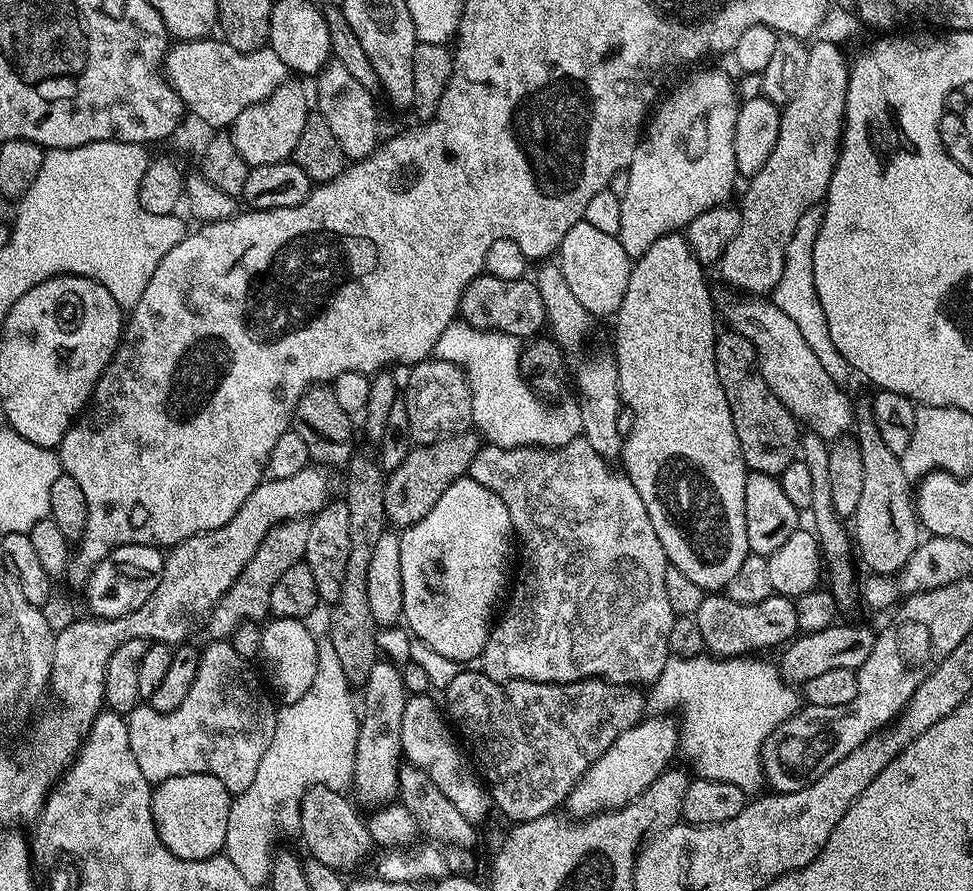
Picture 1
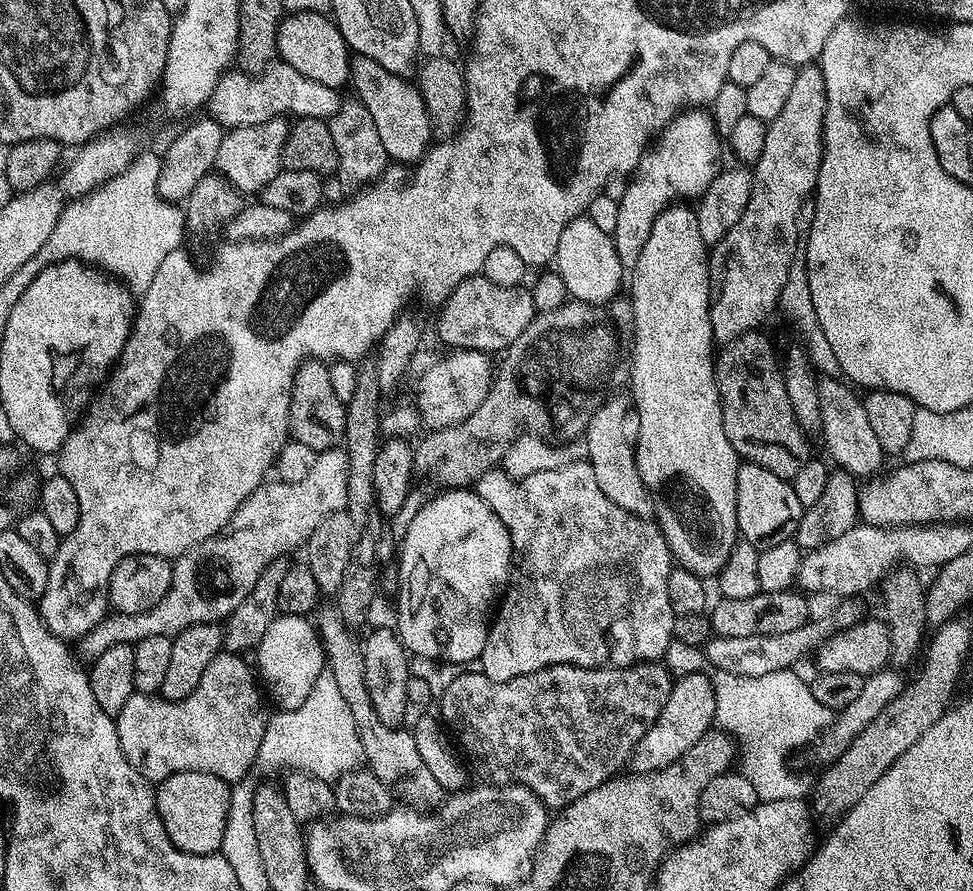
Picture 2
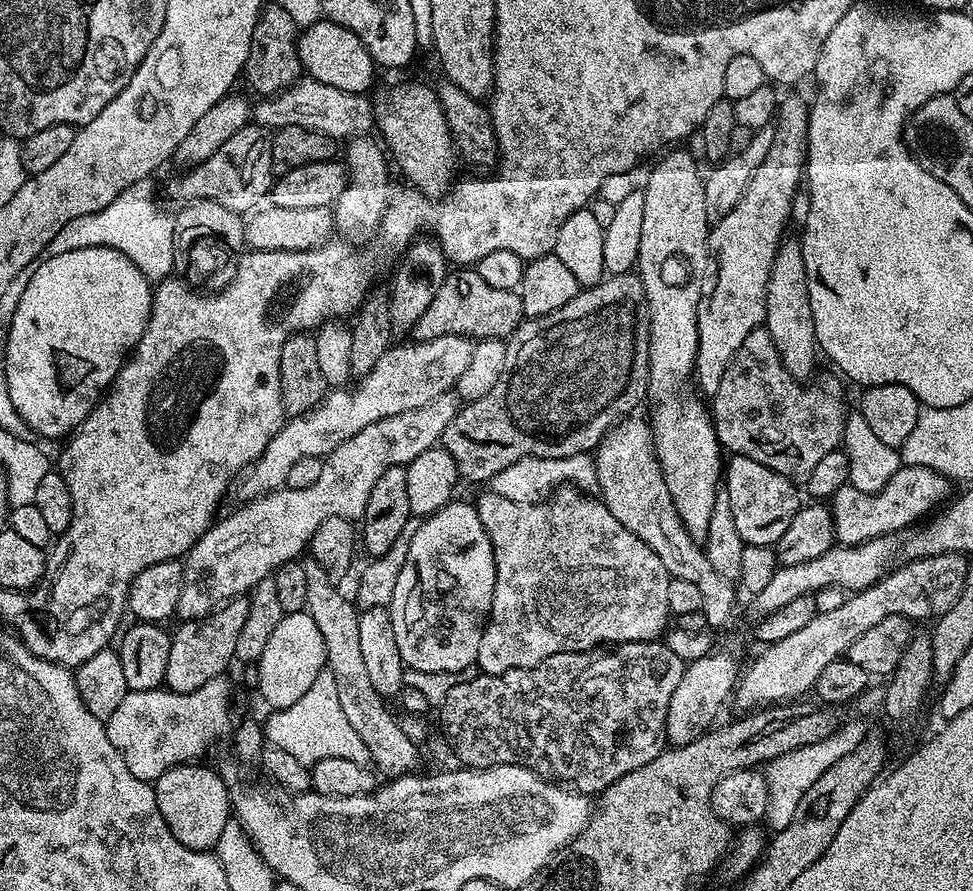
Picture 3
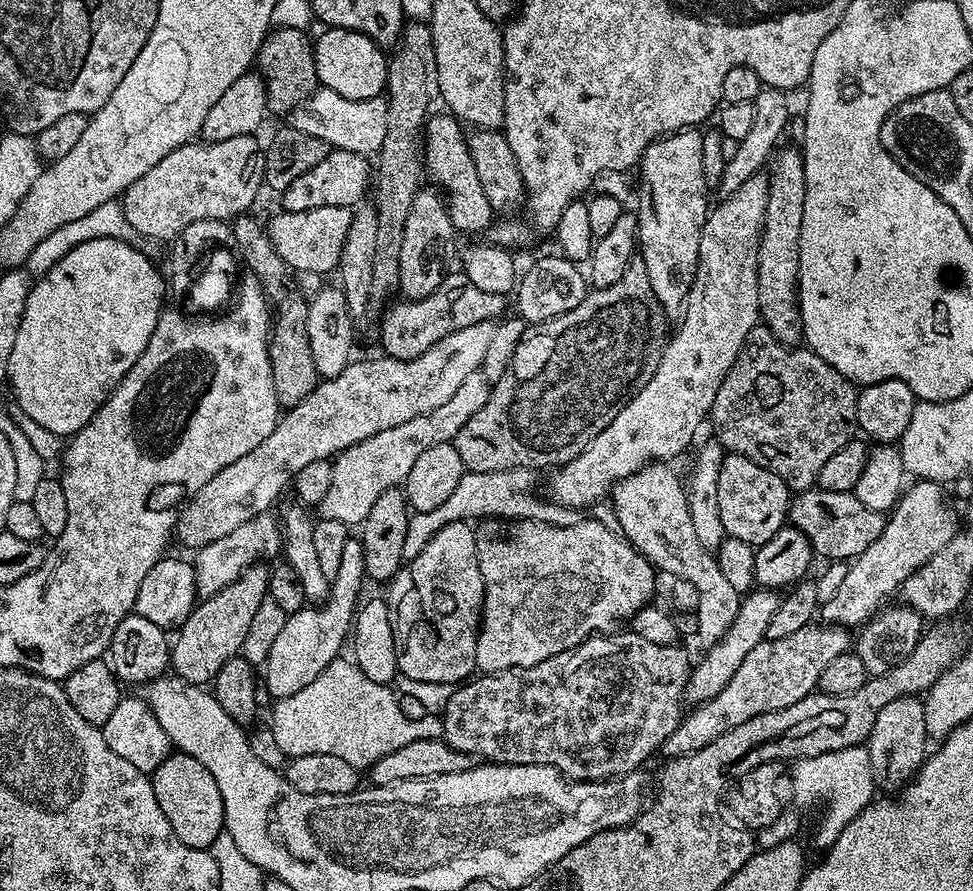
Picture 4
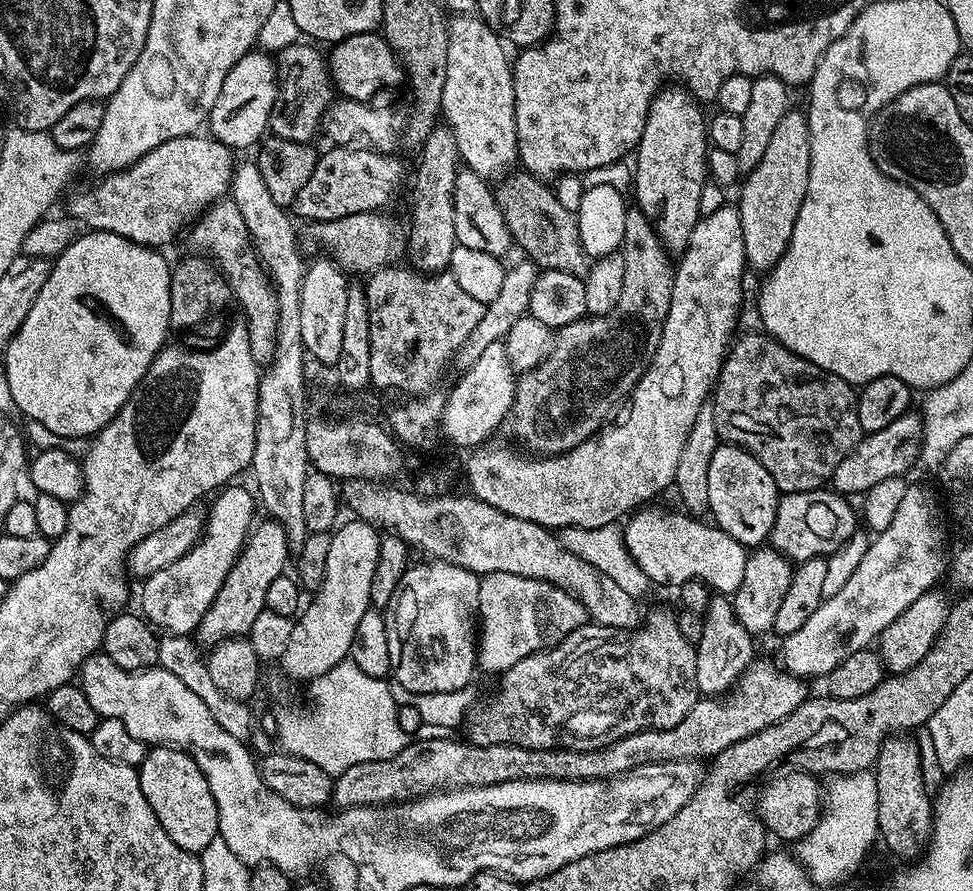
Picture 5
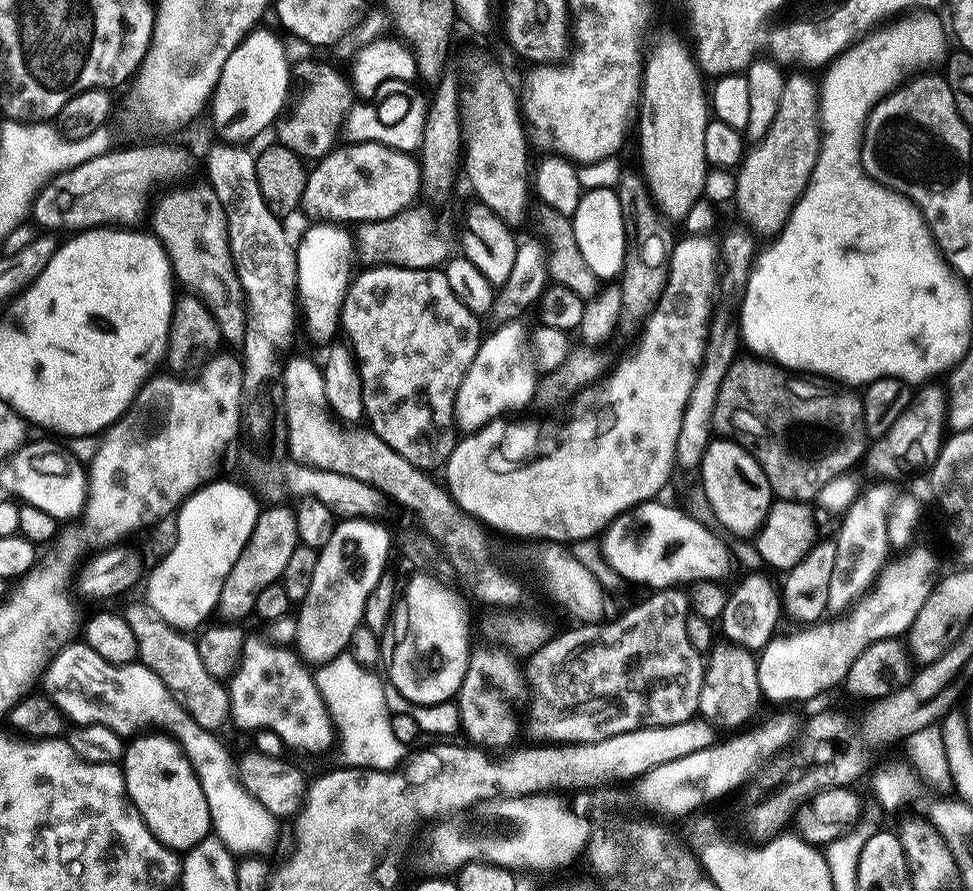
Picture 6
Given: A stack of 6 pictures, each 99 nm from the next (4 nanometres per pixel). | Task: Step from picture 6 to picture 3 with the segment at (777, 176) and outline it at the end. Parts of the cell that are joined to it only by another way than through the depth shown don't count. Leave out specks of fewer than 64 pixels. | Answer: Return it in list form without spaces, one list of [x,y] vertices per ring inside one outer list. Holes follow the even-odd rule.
[[[785,239],[772,263],[766,286],[766,306],[763,327],[768,329],[772,344],[782,358],[782,366],[795,380],[808,382],[816,368],[818,345],[814,330],[814,314],[810,310],[810,290],[806,262],[800,249],[800,240]]]

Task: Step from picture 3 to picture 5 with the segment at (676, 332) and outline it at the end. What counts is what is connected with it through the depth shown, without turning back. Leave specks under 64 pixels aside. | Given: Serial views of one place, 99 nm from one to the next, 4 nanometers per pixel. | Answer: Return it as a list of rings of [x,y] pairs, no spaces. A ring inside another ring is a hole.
[[[665,86],[656,93],[646,118],[646,126],[642,130],[640,143],[634,149],[634,193],[636,192],[635,207],[646,214],[652,221],[652,228],[661,245],[669,253],[683,253],[688,246],[688,239],[696,223],[701,220],[698,210],[698,198],[702,198],[702,186],[706,179],[704,171],[708,168],[708,152],[710,141],[706,135],[706,116],[700,113],[701,105],[693,100],[691,94],[680,86]]]

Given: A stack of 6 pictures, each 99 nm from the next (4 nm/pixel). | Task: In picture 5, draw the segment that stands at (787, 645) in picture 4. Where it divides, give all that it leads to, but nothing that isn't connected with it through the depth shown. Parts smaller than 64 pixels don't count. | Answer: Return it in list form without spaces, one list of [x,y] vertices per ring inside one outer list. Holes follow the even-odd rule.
[[[759,662],[749,664],[737,681],[734,691],[727,697],[728,704],[721,708],[720,716],[716,716],[715,701],[700,698],[688,711],[686,718],[678,722],[678,726],[661,726],[657,732],[635,732],[632,736],[605,743],[601,752],[571,752],[571,747],[568,746],[536,748],[536,756],[528,760],[528,764],[532,764],[528,772],[544,772],[542,780],[604,780],[643,764],[687,760],[697,758],[696,756],[716,756],[748,735],[778,724],[805,701],[805,681],[789,675],[776,664],[775,666]]]

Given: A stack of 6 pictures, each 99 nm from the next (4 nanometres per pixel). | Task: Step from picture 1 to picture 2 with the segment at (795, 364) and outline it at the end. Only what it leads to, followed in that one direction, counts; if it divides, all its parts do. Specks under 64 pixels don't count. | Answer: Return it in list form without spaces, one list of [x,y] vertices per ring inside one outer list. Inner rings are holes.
[[[840,378],[820,380],[818,386],[822,414],[820,432],[822,437],[824,436],[825,446],[828,447],[827,455],[837,469],[857,478],[872,478],[881,471],[879,468],[883,466],[884,460],[886,461],[886,454],[882,450],[882,445],[878,443],[870,422],[866,419],[866,406],[863,399],[859,395],[856,397],[855,391],[857,392],[855,387],[849,386]]]

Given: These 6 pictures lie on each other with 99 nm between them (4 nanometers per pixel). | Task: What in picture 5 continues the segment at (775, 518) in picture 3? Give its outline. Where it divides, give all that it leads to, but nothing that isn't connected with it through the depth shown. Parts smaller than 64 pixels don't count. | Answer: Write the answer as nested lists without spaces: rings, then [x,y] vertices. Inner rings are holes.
[[[722,442],[710,458],[710,486],[708,487],[708,512],[715,527],[724,531],[730,541],[760,546],[771,537],[774,514],[782,493],[776,488],[770,470],[751,456],[746,449]]]

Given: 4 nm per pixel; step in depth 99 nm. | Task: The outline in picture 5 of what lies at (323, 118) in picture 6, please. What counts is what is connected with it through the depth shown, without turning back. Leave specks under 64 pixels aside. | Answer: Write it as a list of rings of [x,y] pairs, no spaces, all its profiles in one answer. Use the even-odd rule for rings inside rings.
[[[308,42],[291,44],[281,48],[275,57],[279,99],[268,119],[272,136],[307,144],[315,141],[316,132],[318,136],[321,131],[324,115],[334,103],[334,85],[325,53],[320,53],[316,48],[319,47]]]

